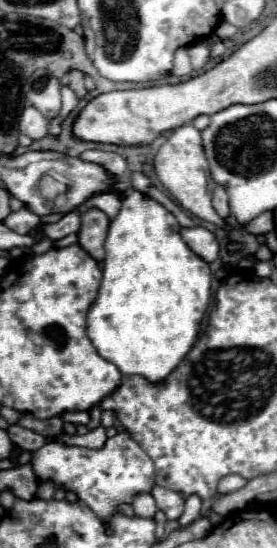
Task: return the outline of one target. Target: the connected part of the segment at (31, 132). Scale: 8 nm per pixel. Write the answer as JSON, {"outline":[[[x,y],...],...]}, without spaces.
{"outline":[[[26,107],[22,111],[22,117],[20,117],[20,133],[28,135],[32,141],[42,139],[48,133],[46,131],[46,125],[48,125],[48,119],[42,117],[42,113],[38,113],[38,109]]]}

